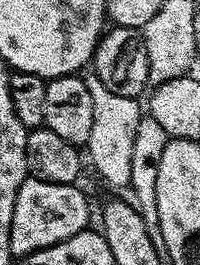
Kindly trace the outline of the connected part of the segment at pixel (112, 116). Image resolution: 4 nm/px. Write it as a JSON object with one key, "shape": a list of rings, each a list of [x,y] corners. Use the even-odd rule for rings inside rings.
{"shape":[[[95,72],[85,75],[88,92],[92,92],[92,136],[88,136],[84,150],[94,161],[94,170],[116,190],[124,191],[132,180],[132,150],[135,147],[136,130],[144,117],[144,110],[138,107],[138,98],[114,95],[101,82]]]}

